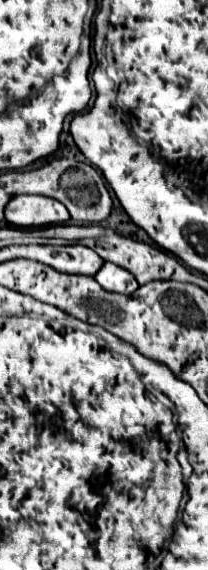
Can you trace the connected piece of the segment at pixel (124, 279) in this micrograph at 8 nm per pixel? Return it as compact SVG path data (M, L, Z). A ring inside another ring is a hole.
M106 262L98 274L94 276L94 280L108 292L116 292L116 294L132 294L138 288L138 282L134 280L134 276L130 272L126 272L124 268Z

